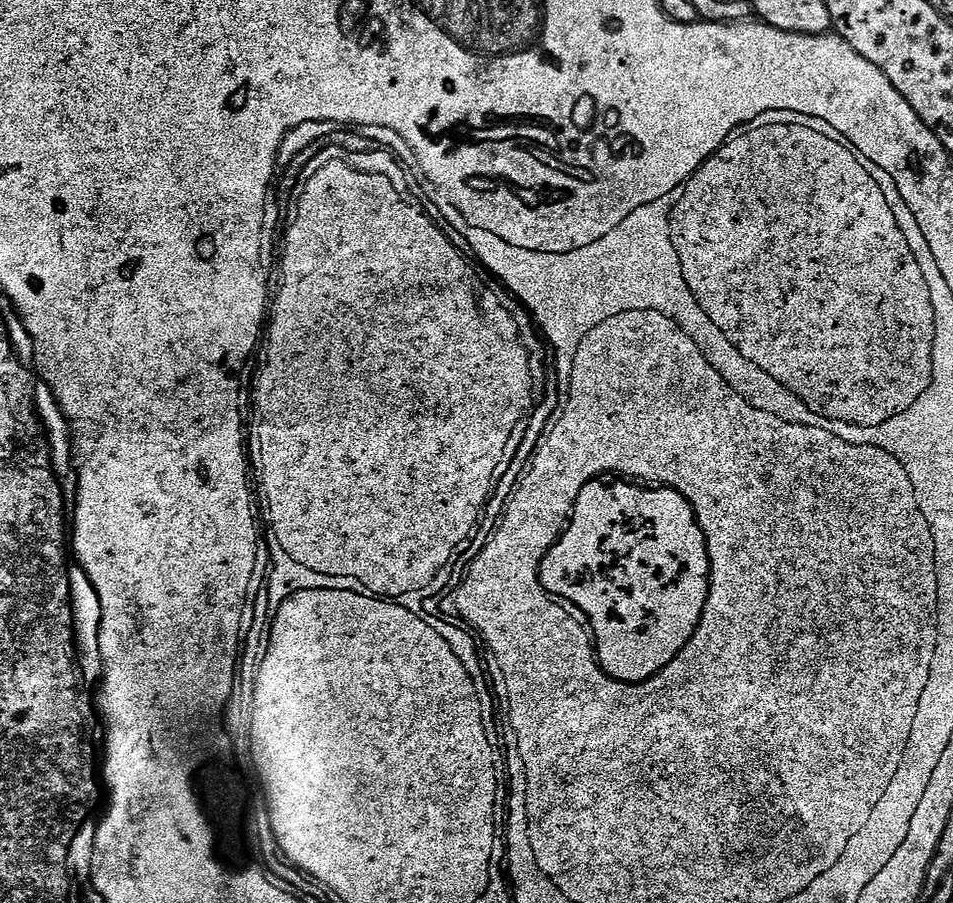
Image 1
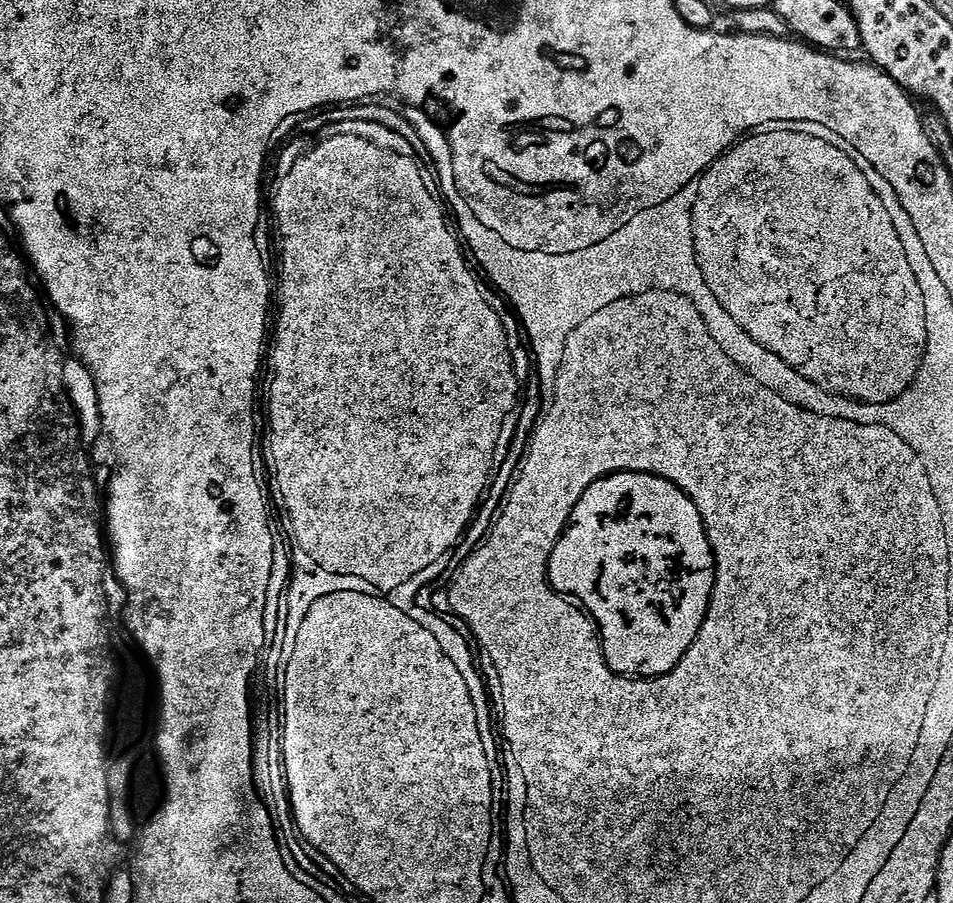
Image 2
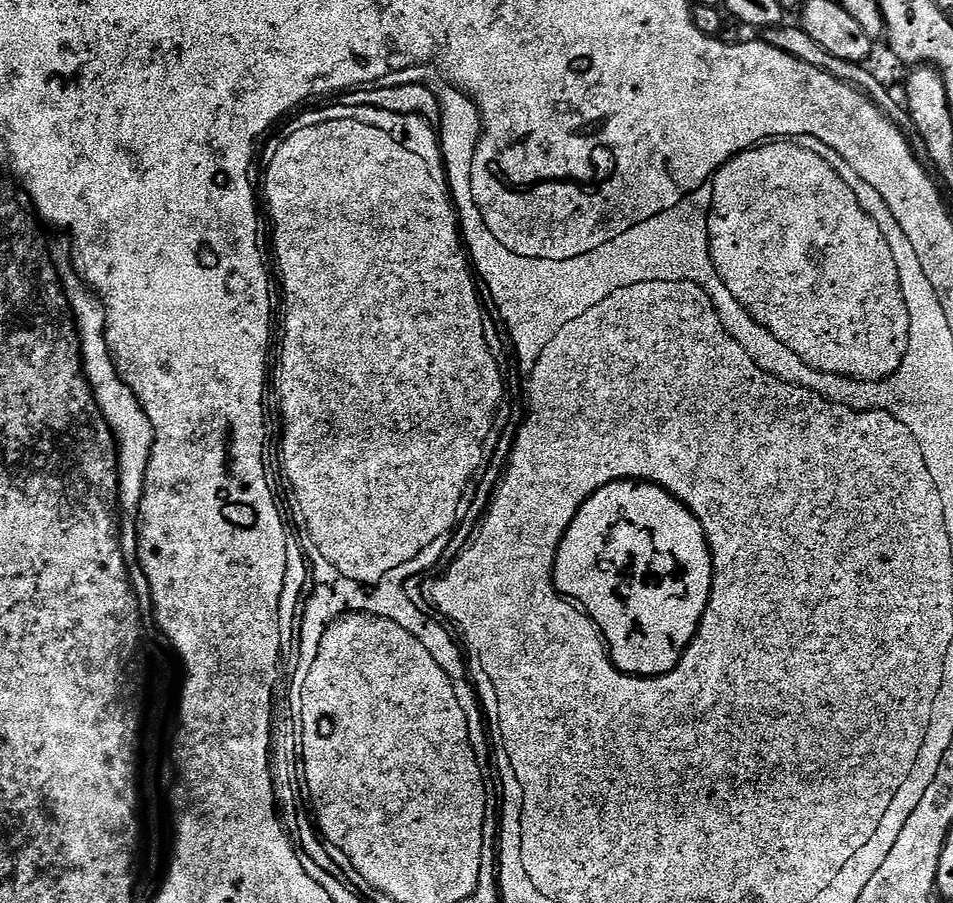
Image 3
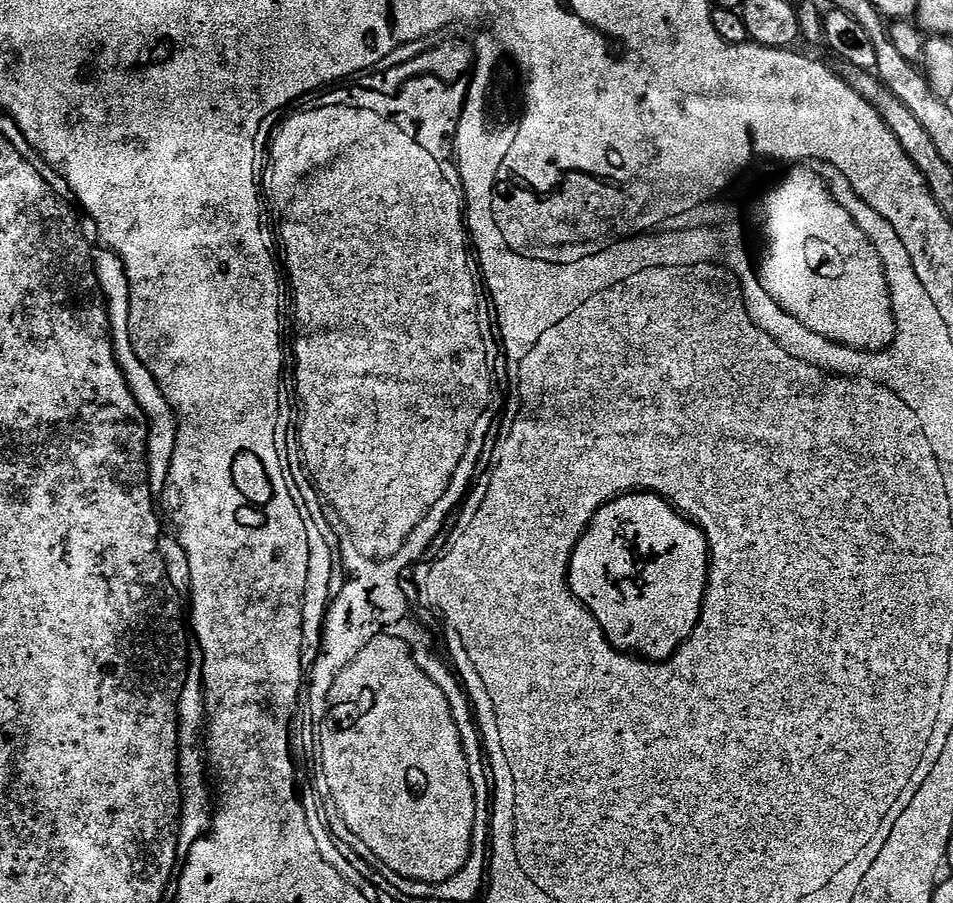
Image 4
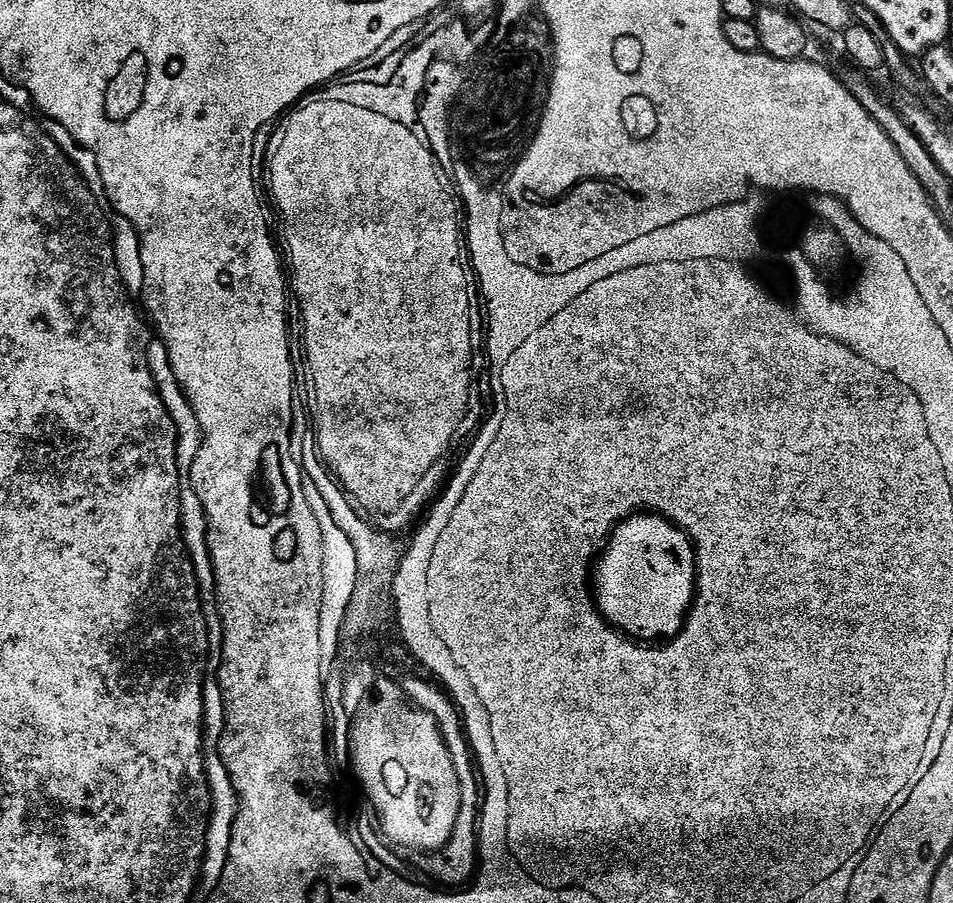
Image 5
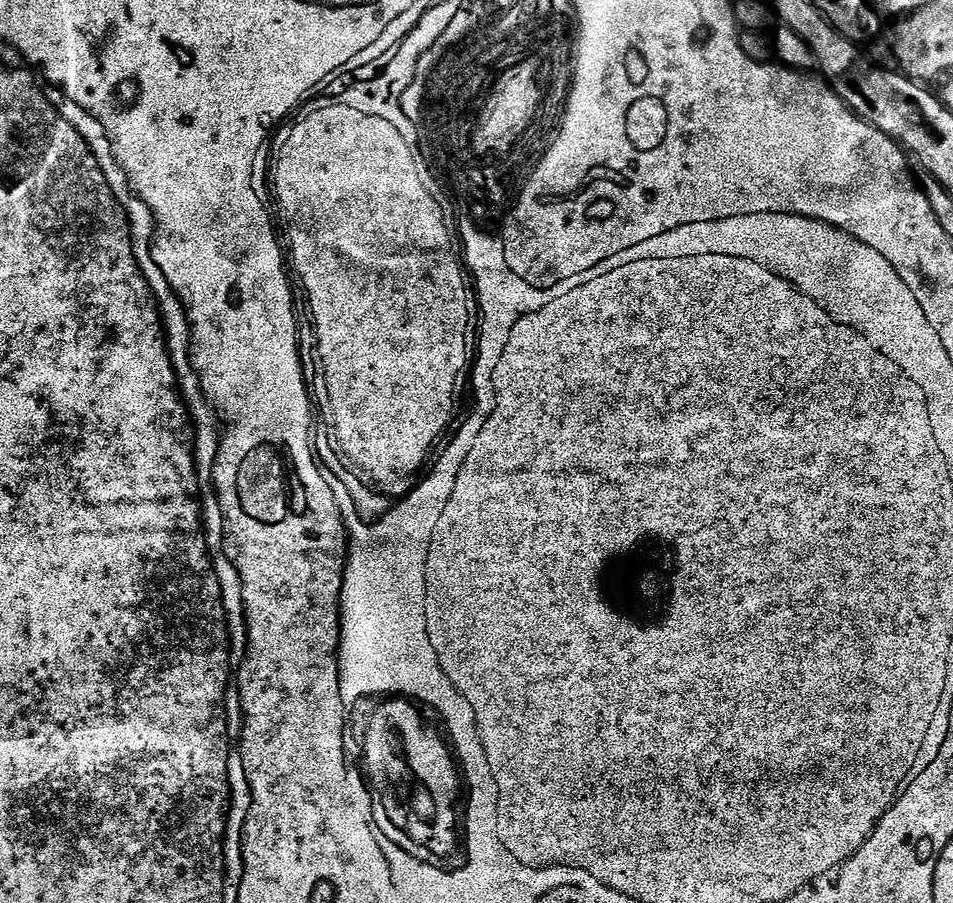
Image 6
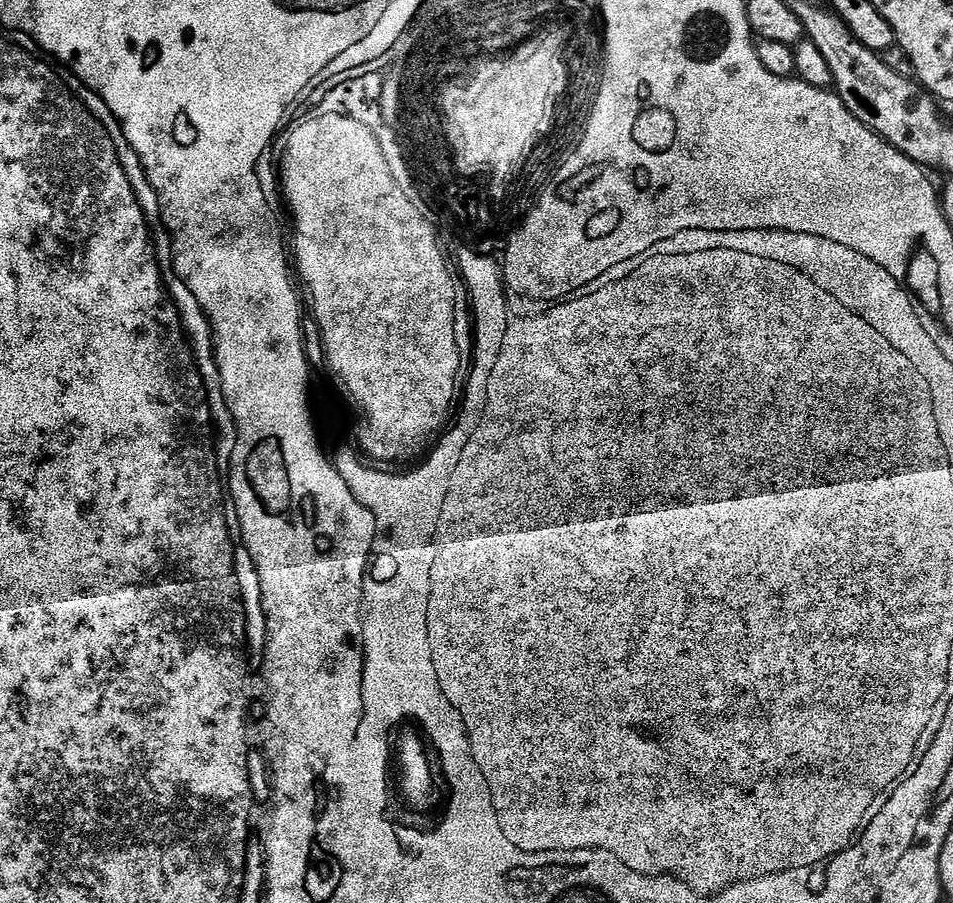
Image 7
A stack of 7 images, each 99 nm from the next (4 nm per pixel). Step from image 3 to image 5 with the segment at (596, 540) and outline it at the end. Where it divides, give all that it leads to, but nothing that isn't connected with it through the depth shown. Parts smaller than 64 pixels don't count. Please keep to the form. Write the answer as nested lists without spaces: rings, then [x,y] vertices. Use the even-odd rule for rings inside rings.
[[[637,514],[623,520],[594,564],[594,599],[601,616],[613,629],[640,642],[667,642],[679,634],[696,595],[696,550],[692,540],[662,516]]]

